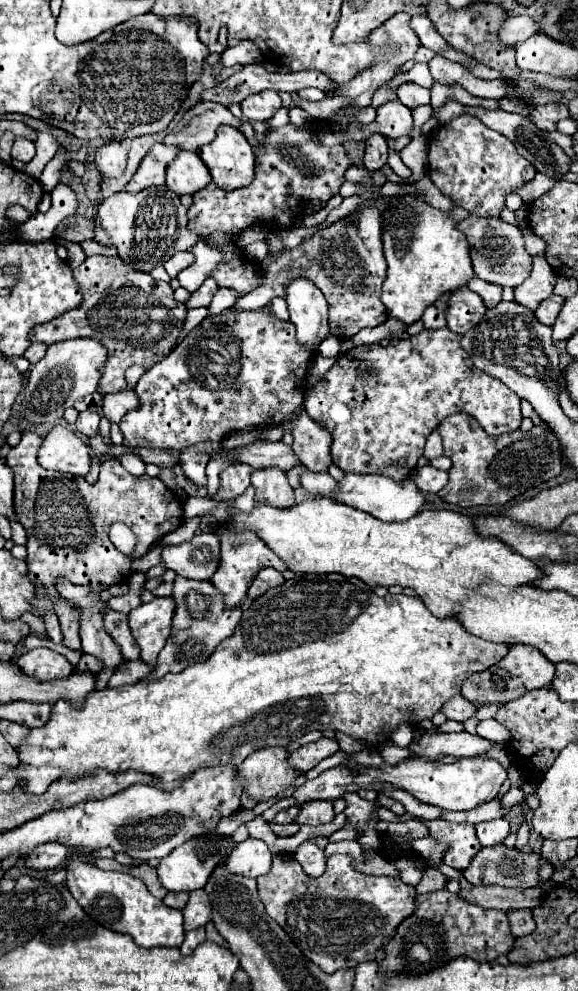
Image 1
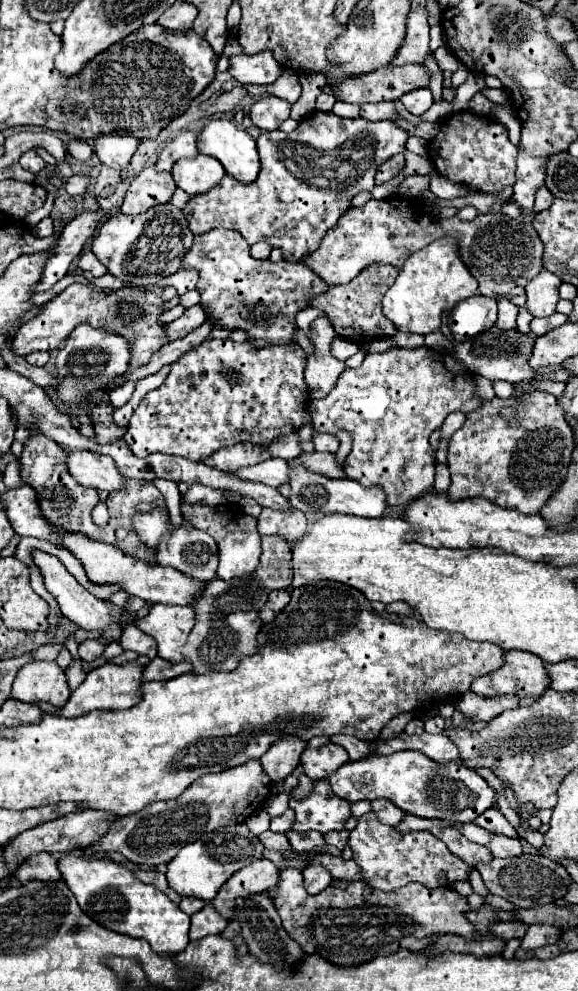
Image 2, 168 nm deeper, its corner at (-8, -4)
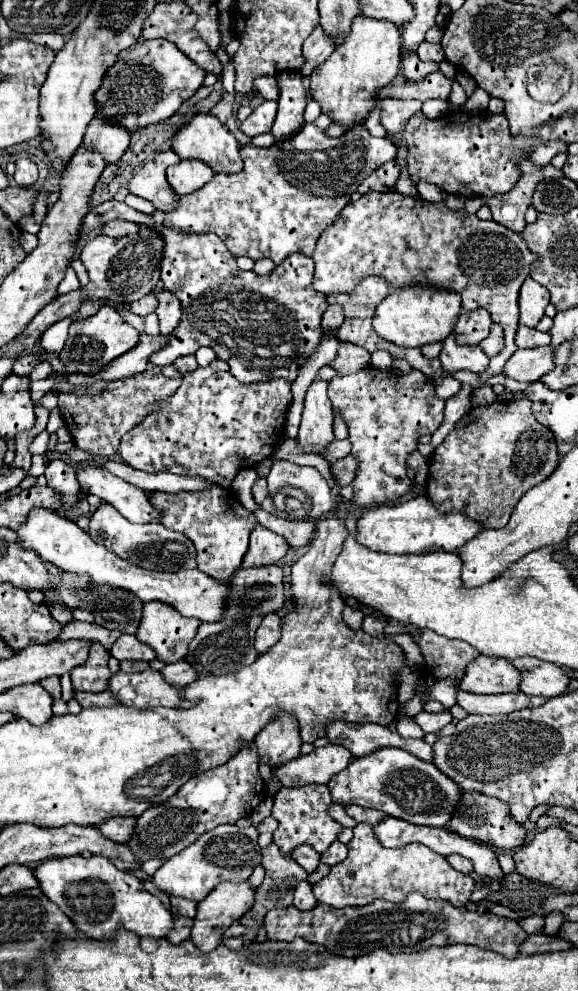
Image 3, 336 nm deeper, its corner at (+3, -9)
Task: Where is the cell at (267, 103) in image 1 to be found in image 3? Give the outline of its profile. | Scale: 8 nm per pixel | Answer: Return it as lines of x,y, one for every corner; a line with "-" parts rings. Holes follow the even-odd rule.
264,100
262,104
258,104
252,114
240,124
240,130
246,136
258,136
264,132
270,132
274,118
276,118
276,108
278,104
274,100

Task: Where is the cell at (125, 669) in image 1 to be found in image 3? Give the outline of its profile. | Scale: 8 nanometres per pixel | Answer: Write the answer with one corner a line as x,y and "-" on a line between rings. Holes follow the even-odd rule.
178,660
176,664
166,664
162,670
162,676
168,684
174,684
174,686
184,686
198,678
198,674
192,670
192,666
184,660

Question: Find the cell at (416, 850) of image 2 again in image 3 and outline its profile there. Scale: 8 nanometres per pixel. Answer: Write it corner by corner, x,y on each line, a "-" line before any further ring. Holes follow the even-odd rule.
362,822
354,826
354,838
348,844
348,858
332,866
330,874
314,884
314,896
318,902
324,902
332,908
364,906
376,898
400,902
410,892
420,892
428,898
448,900
454,906
464,906
474,890
478,888
472,876
454,870
444,856
432,852
428,846
414,842
400,848
384,848
378,842
372,826

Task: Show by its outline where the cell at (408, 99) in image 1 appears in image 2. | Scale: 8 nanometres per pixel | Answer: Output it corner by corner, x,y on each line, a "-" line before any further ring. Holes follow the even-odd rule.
415,89
415,91
405,93
401,97
401,103
411,115
423,115
433,103
433,95
429,89

